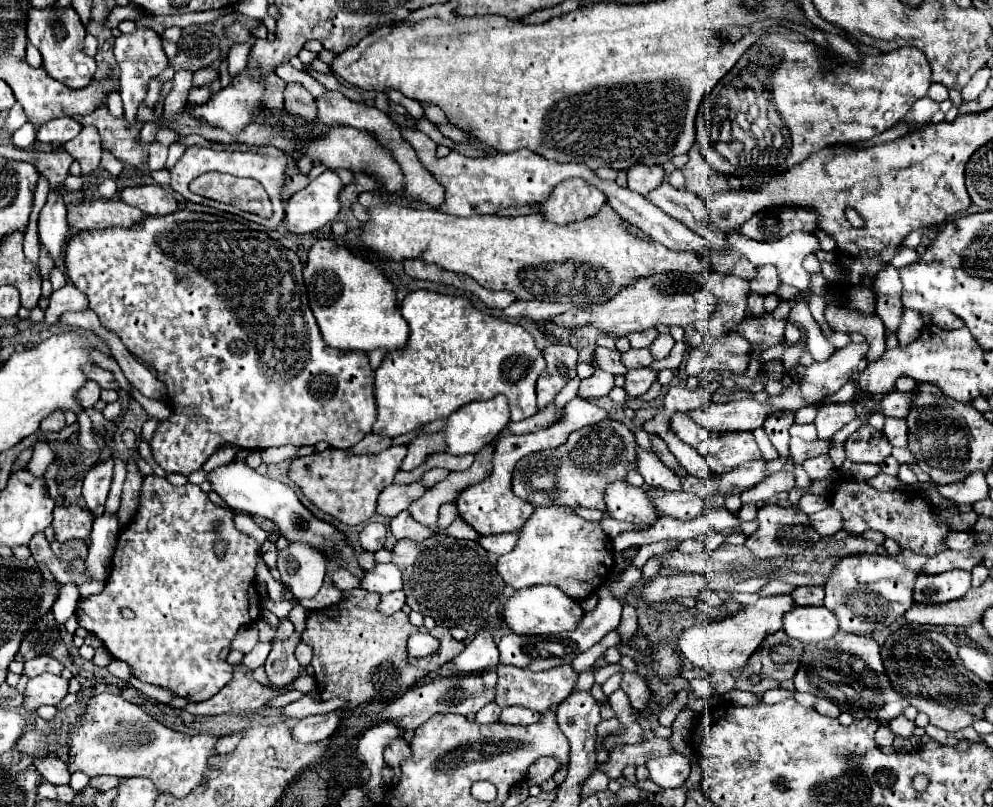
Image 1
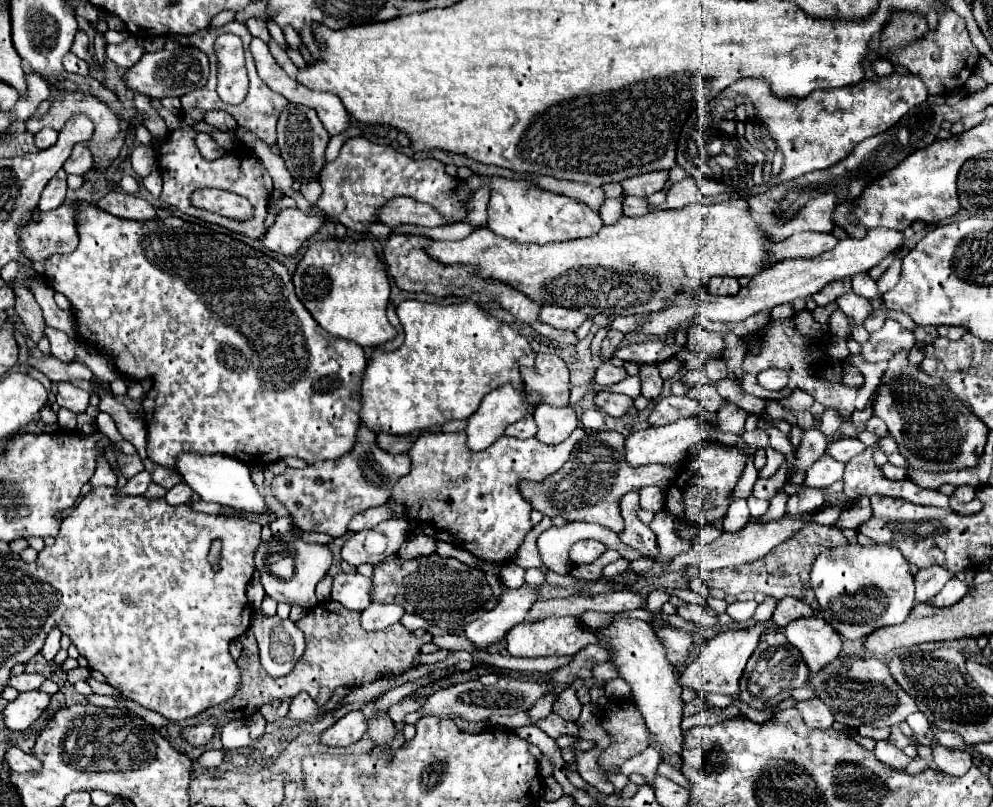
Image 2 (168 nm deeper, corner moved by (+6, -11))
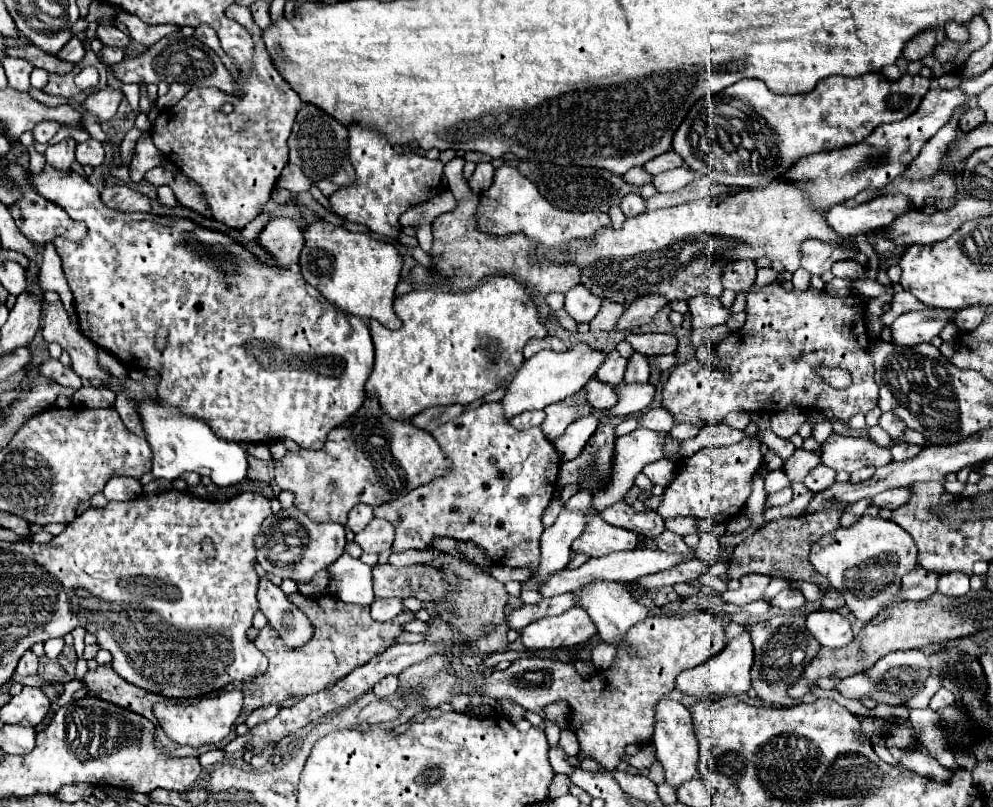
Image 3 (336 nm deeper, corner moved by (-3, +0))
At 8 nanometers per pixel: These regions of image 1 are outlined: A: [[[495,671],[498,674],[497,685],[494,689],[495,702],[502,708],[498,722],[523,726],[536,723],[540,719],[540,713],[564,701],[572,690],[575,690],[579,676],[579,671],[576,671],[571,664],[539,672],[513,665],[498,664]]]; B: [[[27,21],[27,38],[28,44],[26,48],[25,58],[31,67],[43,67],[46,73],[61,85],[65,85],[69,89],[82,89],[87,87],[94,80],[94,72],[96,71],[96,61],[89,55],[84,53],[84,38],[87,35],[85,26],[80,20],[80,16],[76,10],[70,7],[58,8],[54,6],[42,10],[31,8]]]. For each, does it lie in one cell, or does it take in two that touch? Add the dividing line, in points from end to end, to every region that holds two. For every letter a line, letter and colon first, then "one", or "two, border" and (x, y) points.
A: two, border (502, 708), (508, 705), (519, 705), (534, 710), (539, 714)
B: two, border (28, 42), (41, 54), (43, 66)

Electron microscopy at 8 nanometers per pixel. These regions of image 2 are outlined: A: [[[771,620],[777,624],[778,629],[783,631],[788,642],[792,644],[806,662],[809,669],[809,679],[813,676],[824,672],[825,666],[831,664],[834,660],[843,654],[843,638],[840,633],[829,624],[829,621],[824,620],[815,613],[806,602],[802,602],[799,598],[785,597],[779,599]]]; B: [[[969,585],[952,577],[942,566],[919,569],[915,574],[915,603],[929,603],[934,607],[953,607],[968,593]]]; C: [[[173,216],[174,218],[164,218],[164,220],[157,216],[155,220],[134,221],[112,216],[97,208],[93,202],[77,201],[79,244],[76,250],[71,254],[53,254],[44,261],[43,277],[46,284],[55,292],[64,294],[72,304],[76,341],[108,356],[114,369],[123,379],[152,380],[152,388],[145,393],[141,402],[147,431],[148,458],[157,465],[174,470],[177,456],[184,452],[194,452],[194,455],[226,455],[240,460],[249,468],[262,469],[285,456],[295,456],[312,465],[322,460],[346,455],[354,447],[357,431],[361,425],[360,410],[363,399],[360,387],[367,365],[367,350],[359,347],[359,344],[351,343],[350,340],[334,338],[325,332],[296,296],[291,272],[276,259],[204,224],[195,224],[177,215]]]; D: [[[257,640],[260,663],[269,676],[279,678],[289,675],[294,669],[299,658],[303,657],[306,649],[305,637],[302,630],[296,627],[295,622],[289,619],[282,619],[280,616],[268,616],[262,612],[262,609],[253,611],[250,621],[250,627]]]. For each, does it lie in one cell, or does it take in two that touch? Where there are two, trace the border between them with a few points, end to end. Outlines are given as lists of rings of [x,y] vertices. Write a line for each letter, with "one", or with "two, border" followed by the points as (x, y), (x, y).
A: two, border (815, 614), (791, 620), (782, 630)
B: two, border (952, 578), (939, 590), (927, 601)
C: one
D: one

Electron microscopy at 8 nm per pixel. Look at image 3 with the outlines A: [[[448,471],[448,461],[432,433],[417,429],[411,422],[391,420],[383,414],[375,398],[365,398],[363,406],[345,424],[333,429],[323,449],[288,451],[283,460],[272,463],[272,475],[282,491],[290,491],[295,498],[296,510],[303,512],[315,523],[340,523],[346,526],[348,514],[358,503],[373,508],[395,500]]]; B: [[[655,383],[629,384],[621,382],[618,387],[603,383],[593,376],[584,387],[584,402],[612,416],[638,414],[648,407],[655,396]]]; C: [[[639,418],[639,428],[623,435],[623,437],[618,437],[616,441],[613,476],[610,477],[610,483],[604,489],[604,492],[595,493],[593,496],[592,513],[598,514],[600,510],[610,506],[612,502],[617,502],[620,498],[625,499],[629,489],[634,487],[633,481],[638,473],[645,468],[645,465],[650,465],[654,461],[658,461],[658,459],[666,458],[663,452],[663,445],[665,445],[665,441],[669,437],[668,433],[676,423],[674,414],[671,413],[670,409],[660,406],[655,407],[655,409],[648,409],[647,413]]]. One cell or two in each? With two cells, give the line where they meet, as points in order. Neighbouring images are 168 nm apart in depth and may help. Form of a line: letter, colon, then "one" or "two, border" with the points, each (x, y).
A: one
B: two, border (617, 387), (618, 399), (606, 412)
C: two, border (640, 426), (654, 429), (667, 433)

